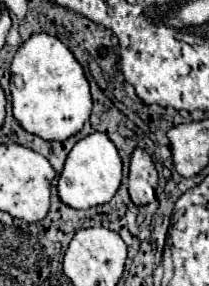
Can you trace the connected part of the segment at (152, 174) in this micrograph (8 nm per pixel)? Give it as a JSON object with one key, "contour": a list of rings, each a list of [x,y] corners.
{"contour":[[[134,149],[128,175],[128,193],[134,205],[148,205],[154,201],[154,189],[158,183],[158,173],[154,169],[152,157],[144,149]]]}

